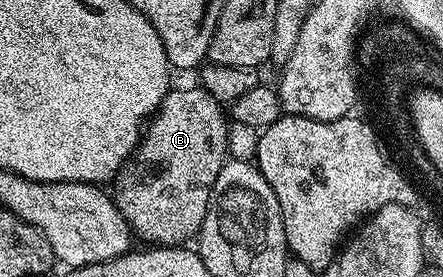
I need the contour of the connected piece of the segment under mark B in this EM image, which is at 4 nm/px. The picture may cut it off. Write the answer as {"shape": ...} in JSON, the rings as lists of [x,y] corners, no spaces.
{"shape":[[[170,88],[157,112],[144,126],[137,147],[111,182],[111,196],[125,222],[138,238],[157,247],[177,247],[189,236],[200,234],[201,224],[209,210],[209,196],[215,179],[227,160],[225,144],[229,121],[222,102],[205,89]]]}

